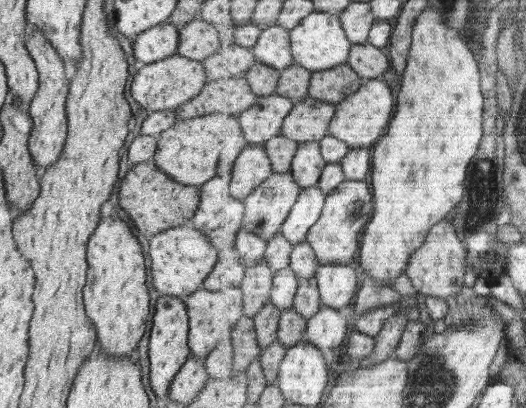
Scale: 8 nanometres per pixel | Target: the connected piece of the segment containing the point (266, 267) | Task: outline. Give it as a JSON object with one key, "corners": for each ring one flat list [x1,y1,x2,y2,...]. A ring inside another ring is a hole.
{"corners":[[267,261,247,269,242,285,246,294,246,316,256,318,272,302,277,274]]}

